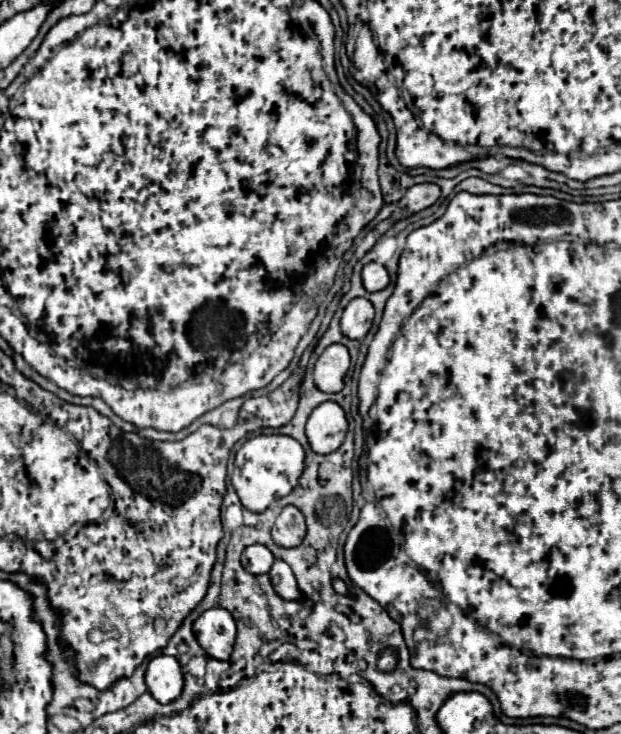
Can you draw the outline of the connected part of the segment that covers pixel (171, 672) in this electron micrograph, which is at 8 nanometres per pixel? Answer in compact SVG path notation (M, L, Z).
M156 656L150 660L146 670L146 686L150 694L160 702L168 704L182 692L182 666L174 656Z

